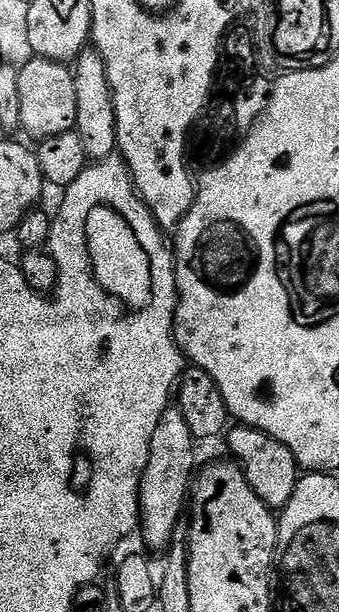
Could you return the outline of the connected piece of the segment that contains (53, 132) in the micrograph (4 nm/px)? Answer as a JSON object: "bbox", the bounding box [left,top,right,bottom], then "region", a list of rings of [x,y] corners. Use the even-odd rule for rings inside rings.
{"bbox":[18,56,77,140],"region":[[[35,56],[18,71],[21,129],[27,130],[34,140],[60,136],[77,127],[76,80],[67,63]]]}

